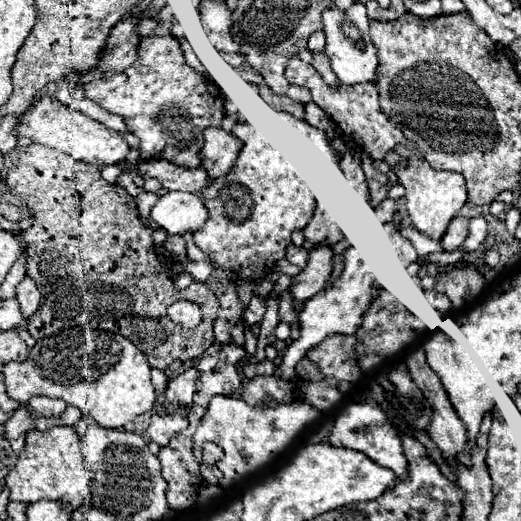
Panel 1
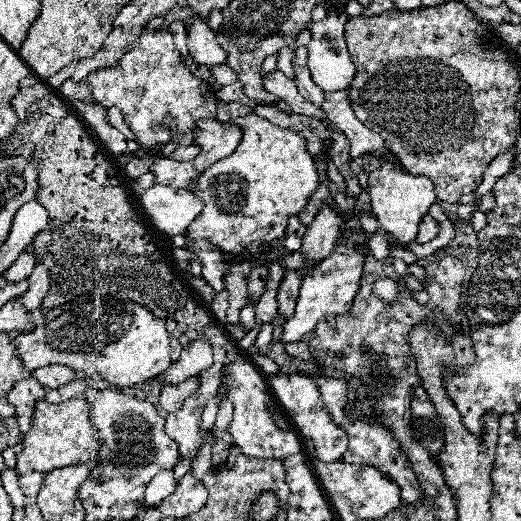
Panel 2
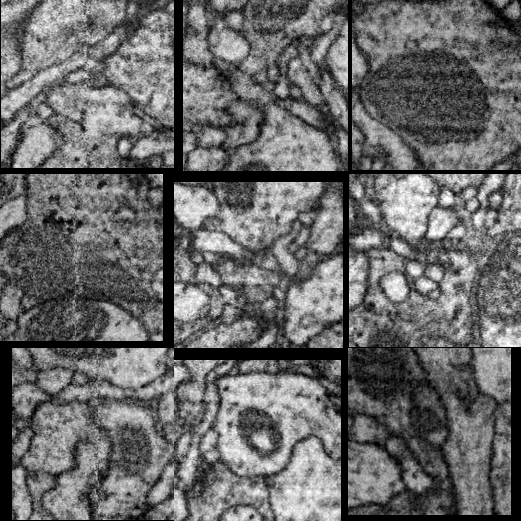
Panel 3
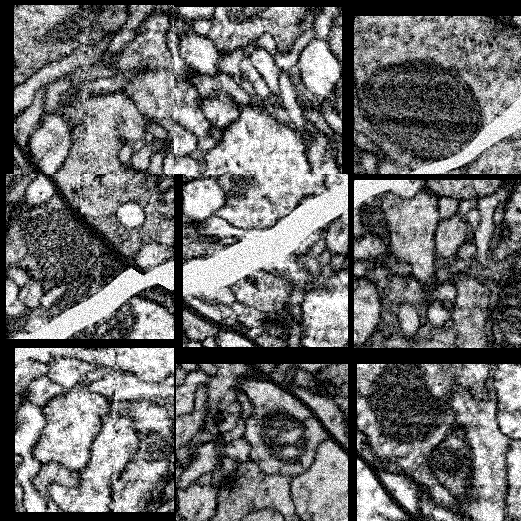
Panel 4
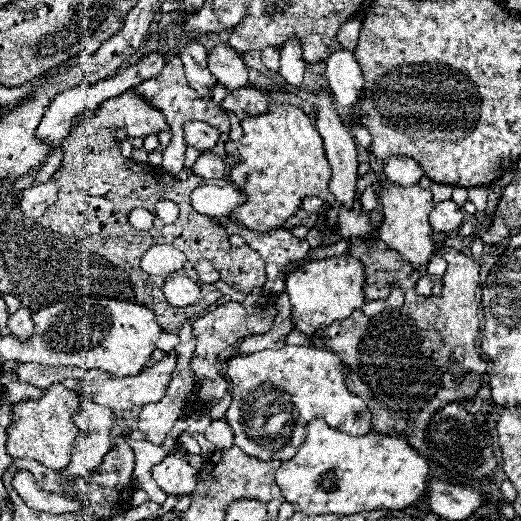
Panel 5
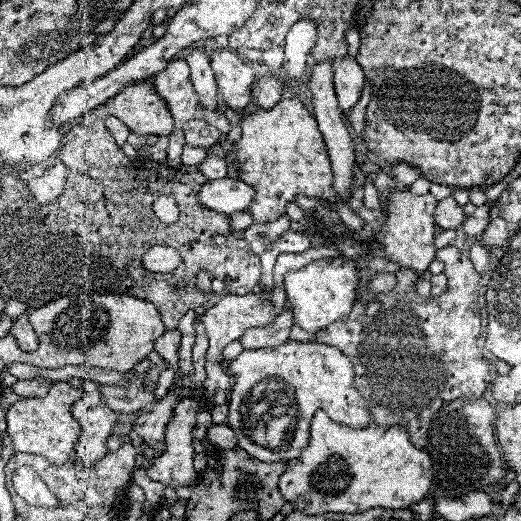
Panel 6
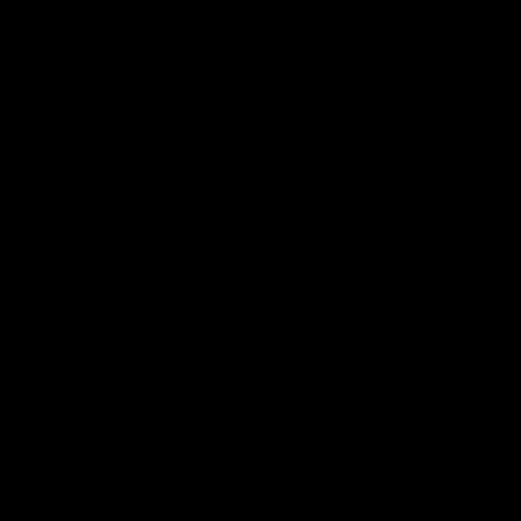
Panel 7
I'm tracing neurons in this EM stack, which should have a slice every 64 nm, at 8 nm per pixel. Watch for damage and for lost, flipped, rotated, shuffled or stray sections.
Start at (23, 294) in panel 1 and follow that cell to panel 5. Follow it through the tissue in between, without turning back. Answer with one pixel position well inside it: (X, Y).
(21, 323)

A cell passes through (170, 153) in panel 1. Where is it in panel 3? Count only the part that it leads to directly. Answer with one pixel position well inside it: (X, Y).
(209, 137)

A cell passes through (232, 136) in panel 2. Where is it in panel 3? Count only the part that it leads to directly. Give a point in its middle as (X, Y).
(247, 117)

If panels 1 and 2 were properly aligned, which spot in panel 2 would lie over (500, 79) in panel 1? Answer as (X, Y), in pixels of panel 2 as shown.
(482, 69)

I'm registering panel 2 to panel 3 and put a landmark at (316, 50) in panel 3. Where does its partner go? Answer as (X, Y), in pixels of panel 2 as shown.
(300, 58)

